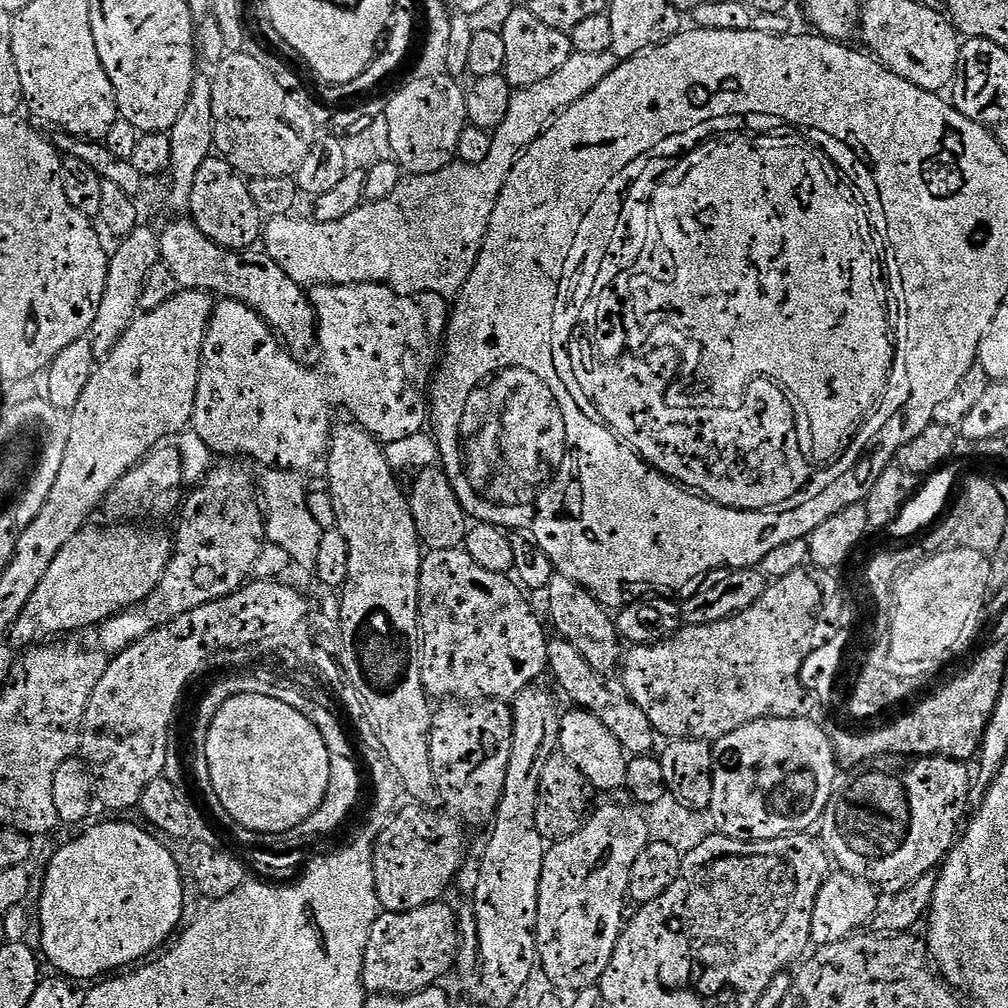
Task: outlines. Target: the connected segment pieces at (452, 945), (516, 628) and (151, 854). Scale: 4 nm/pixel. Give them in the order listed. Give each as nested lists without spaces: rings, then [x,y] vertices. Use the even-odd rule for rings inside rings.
[[[439,900],[416,910],[385,912],[371,927],[363,958],[364,989],[371,995],[411,996],[440,982],[456,963],[460,944],[459,917]]]
[[[463,547],[432,550],[421,559],[420,635],[422,637],[422,655],[420,657],[420,665],[422,666],[422,682],[429,697],[436,699],[437,696],[437,701],[440,702],[447,700],[452,702],[479,702],[483,699],[508,702],[519,695],[524,688],[535,685],[539,681],[536,679],[540,675],[545,675],[548,667],[548,641],[550,636],[549,633],[544,633],[544,628],[540,625],[540,620],[536,617],[535,610],[528,605],[527,598],[529,599],[508,576],[494,574],[490,570],[482,570],[482,566],[478,566],[478,562],[474,562],[474,558],[470,558],[470,554],[465,552]]]
[[[96,824],[89,832],[84,832],[77,840],[72,840],[69,844],[62,845],[53,854],[52,861],[48,864],[48,873],[44,876],[44,893],[40,896],[40,944],[44,947],[45,957],[43,956],[43,959],[45,961],[48,959],[56,967],[53,969],[59,975],[67,976],[68,979],[77,982],[85,982],[84,980],[92,979],[92,981],[95,981],[97,978],[107,977],[117,970],[124,970],[129,966],[139,965],[145,958],[153,955],[151,952],[155,948],[161,947],[160,949],[163,949],[169,943],[168,935],[172,931],[175,933],[181,927],[180,919],[184,916],[184,880],[180,877],[180,868],[176,865],[176,860],[172,857],[171,850],[163,848],[155,840],[157,837],[151,831],[148,832],[143,832],[142,829],[135,828],[132,824]]]

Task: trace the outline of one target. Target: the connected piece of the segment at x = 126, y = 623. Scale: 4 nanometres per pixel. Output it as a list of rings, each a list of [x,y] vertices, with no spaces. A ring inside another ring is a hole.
[[[216,466],[191,491],[192,493],[187,493],[179,513],[180,529],[174,532],[172,560],[156,589],[136,607],[129,608],[99,625],[99,647],[105,653],[125,652],[132,644],[151,635],[157,628],[163,628],[164,625],[182,618],[182,614],[190,614],[190,610],[198,610],[198,606],[206,606],[215,600],[233,596],[253,579],[256,563],[266,543],[266,516],[258,499],[258,484],[254,476],[240,468]]]

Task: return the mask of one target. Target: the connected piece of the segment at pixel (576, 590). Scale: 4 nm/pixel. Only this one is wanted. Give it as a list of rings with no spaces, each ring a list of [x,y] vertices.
[[[559,574],[553,578],[546,589],[548,596],[548,616],[556,627],[555,635],[561,640],[568,640],[590,666],[601,674],[608,674],[612,667],[619,665],[622,660],[622,641],[620,633],[616,631],[615,619],[609,609],[598,603],[581,584],[575,584],[570,578]]]

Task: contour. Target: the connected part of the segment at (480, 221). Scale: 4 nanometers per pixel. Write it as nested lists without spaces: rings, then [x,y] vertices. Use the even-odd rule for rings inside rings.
[[[612,51],[602,54],[573,52],[566,66],[562,66],[562,70],[554,70],[550,78],[542,78],[542,82],[529,89],[513,91],[506,122],[502,122],[502,126],[492,132],[492,145],[486,162],[453,162],[434,174],[409,175],[401,179],[398,190],[394,190],[390,198],[365,202],[338,222],[317,224],[312,218],[296,220],[292,216],[273,216],[262,228],[263,251],[271,260],[278,262],[278,266],[282,266],[282,270],[286,270],[286,274],[290,274],[294,282],[302,286],[385,284],[387,288],[392,288],[403,296],[417,296],[423,292],[445,298],[459,296],[478,262],[480,251],[484,248],[488,223],[510,170],[514,170],[527,148],[548,129],[549,124],[560,113],[574,106],[574,102],[590,94],[590,90],[594,90],[594,86],[598,86],[602,78],[606,78],[616,69],[617,63],[616,55]]]

